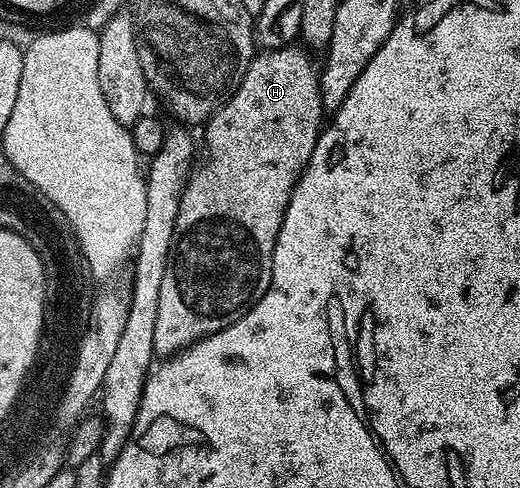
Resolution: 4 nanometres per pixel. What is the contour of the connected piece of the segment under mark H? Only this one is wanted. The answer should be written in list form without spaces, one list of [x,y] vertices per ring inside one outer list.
[[[299,44],[284,45],[281,49],[264,49],[253,57],[242,83],[234,91],[234,95],[208,118],[204,129],[204,162],[197,164],[191,170],[185,187],[184,194],[180,196],[180,210],[178,219],[174,223],[174,239],[170,247],[170,259],[166,263],[166,276],[162,279],[162,292],[158,295],[158,320],[154,326],[154,351],[156,357],[167,359],[175,357],[177,353],[193,348],[196,342],[205,337],[214,335],[231,325],[233,321],[242,319],[249,313],[260,300],[262,295],[272,285],[272,260],[274,259],[274,247],[278,239],[278,231],[282,227],[282,219],[286,207],[290,203],[290,195],[294,191],[296,181],[308,166],[310,155],[314,151],[316,141],[320,137],[320,131],[326,121],[326,110],[320,94],[320,74],[318,65],[312,62],[313,54],[307,48]]]

